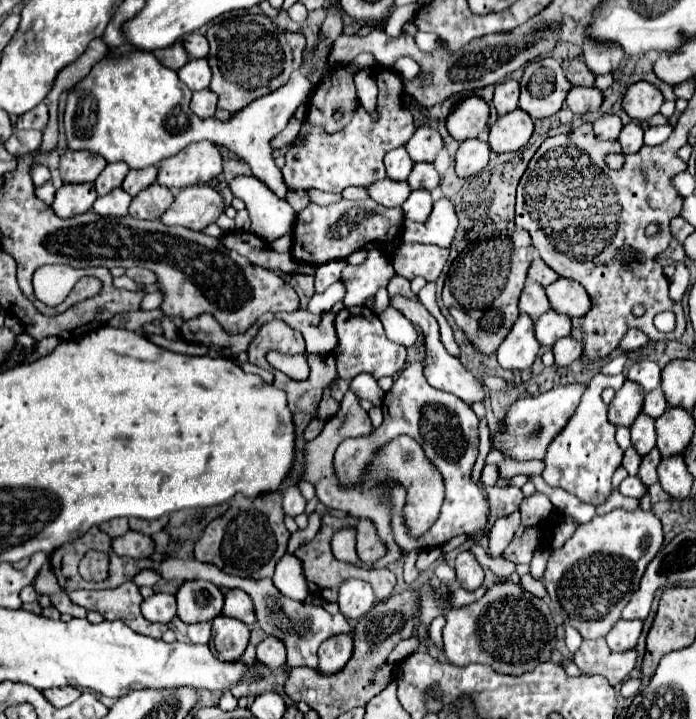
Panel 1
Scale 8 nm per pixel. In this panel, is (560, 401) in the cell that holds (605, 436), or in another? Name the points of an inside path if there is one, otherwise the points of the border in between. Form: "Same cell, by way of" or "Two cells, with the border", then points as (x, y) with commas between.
Two cells, with the border (543, 461), (551, 442), (557, 437), (559, 432), (563, 431), (567, 422), (575, 413), (582, 395), (585, 393), (586, 386)

